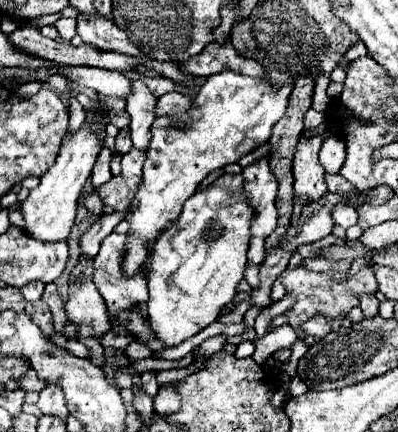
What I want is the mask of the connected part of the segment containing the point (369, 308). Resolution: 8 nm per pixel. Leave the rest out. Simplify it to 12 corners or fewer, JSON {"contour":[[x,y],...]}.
{"contour":[[362,293],[360,309],[364,317],[374,317],[380,303],[374,293]]}

